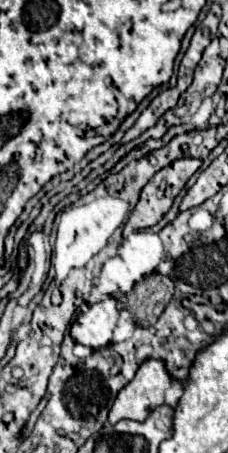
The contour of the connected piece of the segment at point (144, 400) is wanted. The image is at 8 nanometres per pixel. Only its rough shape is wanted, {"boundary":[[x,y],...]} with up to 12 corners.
{"boundary":[[146,360],[120,390],[108,422],[144,418],[164,404],[172,376]]}

